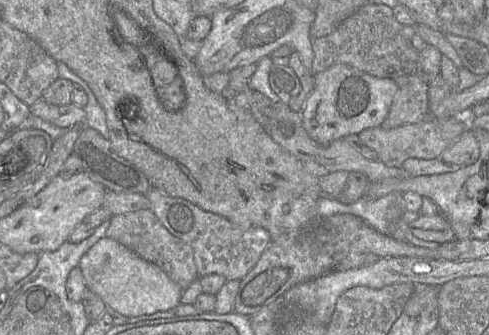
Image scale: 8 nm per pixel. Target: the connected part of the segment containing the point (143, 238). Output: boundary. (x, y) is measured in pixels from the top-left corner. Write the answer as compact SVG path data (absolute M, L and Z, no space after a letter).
M151 209L112 216L106 236L121 243L144 260L159 266L183 292L199 279L192 248L173 236Z

